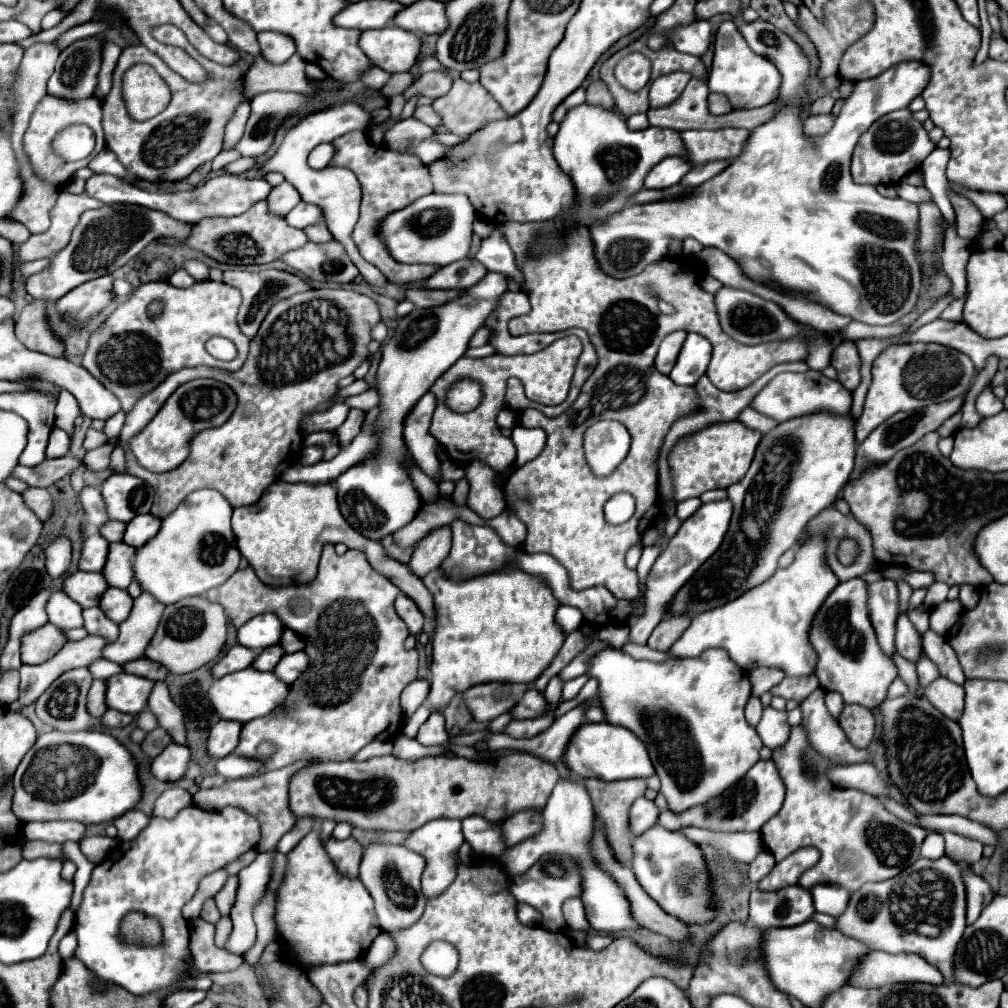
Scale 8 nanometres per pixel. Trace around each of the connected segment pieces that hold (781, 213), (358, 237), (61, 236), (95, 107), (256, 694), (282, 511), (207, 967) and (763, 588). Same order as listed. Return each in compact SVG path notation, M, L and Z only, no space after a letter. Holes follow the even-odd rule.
M745 22L739 30L749 48L755 54L771 60L781 72L783 84L779 98L785 100L787 106L773 120L761 124L761 128L755 128L743 148L743 154L737 156L731 166L725 168L719 176L693 188L693 196L689 196L689 200L663 200L659 204L625 206L623 210L611 214L607 220L593 222L589 234L599 268L611 278L635 276L647 264L665 258L667 244L671 240L685 240L687 236L693 236L703 246L713 246L727 252L733 260L739 262L751 280L771 280L787 290L801 290L807 296L813 294L813 298L829 310L851 316L853 320L865 324L883 326L897 322L901 316L915 308L923 288L921 270L915 256L919 206L901 198L885 198L875 190L875 186L855 184L851 180L849 162L859 137L877 118L893 110L907 108L913 98L921 96L931 80L929 66L917 60L899 62L875 78L857 82L853 94L861 96L851 94L845 100L841 108L841 114L845 116L837 116L839 120L835 120L829 134L821 138L805 138L801 124L801 104L805 102L805 78L809 72L807 56L787 34L769 22Z
M355 130L349 134L343 134L341 138L331 142L335 146L335 154L329 166L343 166L355 172L359 178L359 184L363 188L363 202L361 202L361 218L353 230L353 242L359 248L359 254L373 266L377 266L389 282L397 286L409 286L417 284L425 278L429 278L439 266L433 264L401 264L397 262L381 238L379 224L385 220L389 214L407 208L413 204L417 198L431 194L433 192L433 182L429 178L429 168L411 152L395 152L387 146L377 146L369 142L365 130Z
M63 190L51 212L51 228L45 234L35 234L25 244L21 244L17 250L17 258L21 262L37 260L37 258L51 258L61 248L65 248L83 210L99 208L99 206L103 204L85 194L73 194L73 192Z
M45 96L39 104L37 104L37 108L35 108L35 112L33 112L33 116L31 116L31 122L29 122L29 128L27 128L27 132L25 132L25 138L23 138L23 150L25 150L25 154L29 156L29 160L31 160L31 166L33 166L33 172L41 178L41 176L45 176L45 180L47 182L51 182L53 186L65 186L71 178L73 178L73 174L77 172L77 168L85 168L88 166L89 162L91 162L91 158L95 156L95 154L99 154L101 150L105 148L105 144L103 144L103 130L101 130L101 100L97 100L97 98L85 98L85 100L65 100L65 98L61 98L61 96ZM67 124L87 124L87 126L91 126L93 128L93 132L95 132L95 138L97 138L97 144L95 144L95 150L91 152L91 156L87 158L87 160L77 160L77 162L63 162L59 156L55 156L53 154L53 150L51 150L51 140L53 140L53 136L59 132L59 130L63 130Z
M245 668L245 670L231 672L231 674L215 680L211 684L211 688L209 688L209 700L211 700L213 708L215 708L215 712L219 714L219 718L235 720L235 722L245 724L247 720L265 716L273 708L283 704L287 688L289 686L283 684L281 680L277 680L273 676L273 672L259 672L255 668Z
M273 482L263 496L249 506L241 506L233 510L233 532L237 536L237 548L247 558L247 562L255 568L255 574L271 586L283 586L283 584L301 584L311 582L317 576L317 562L321 556L323 544L331 542L343 542L349 548L357 548L365 552L371 566L387 576L401 592L405 592L409 598L413 598L419 606L419 610L433 618L433 600L423 586L421 578L411 572L407 564L397 562L391 558L383 546L375 540L369 540L349 528L347 520L341 516L337 506L337 490L333 482L325 484L287 484L287 482Z
M197 918L191 924L191 952L199 972L229 972L243 964L241 956L233 956L213 942L213 924Z
M819 536L809 538L807 544L799 546L791 566L777 568L767 582L751 588L737 600L695 616L669 652L679 658L695 658L703 650L725 648L729 658L745 672L767 666L783 670L789 678L811 676L817 666L817 652L809 642L813 616L839 584L833 570L825 564L823 548L825 544Z

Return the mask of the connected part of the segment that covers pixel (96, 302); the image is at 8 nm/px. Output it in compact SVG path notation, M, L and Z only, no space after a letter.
M105 274L67 292L63 298L59 298L57 308L71 324L75 324L99 316L113 300L113 276Z

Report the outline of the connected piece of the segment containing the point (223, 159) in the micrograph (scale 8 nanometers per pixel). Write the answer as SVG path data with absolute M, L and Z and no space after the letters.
M235 150L221 151L212 161L212 170L217 171L224 168L228 163L240 158L240 154Z

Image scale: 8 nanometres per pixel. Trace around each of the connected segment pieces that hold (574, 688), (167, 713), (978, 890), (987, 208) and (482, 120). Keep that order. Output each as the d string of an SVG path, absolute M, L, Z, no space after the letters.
M579 676L575 680L569 680L565 686L563 686L563 700L571 700L579 694L579 690L585 686L585 682L589 680L589 676Z
M155 682L147 708L155 714L159 726L163 730L167 730L167 734L177 742L177 744L185 744L185 728L183 728L183 716L181 716L181 708L177 708L173 704L173 700L169 698L169 690L165 682Z
M957 862L965 872L965 886L967 886L967 924L973 924L983 908L993 900L993 888L989 886L989 882L985 882L981 876L973 874L971 868L967 864Z
M953 184L953 188L961 194L965 194L983 214L983 218L993 218L997 212L1003 212L1003 208L1007 208L1007 200L1001 194L989 194L989 192L973 192L967 188L961 188L957 184Z
M461 78L453 82L453 88L449 90L449 94L445 94L433 102L433 108L443 116L443 124L447 128L447 132L457 134L457 136L471 136L477 130L485 128L487 124L491 124L495 120L503 120L507 116L505 110L497 104L497 100L493 100L493 96L479 82L469 84Z

